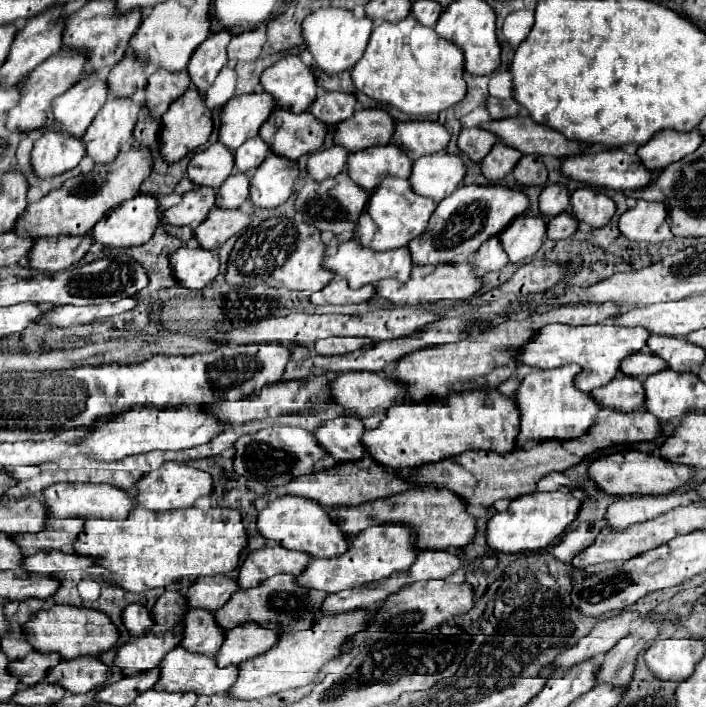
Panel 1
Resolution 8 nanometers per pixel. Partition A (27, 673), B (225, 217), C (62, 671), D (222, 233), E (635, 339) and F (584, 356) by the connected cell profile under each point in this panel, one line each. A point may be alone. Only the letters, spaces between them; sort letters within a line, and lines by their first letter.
A
B D
C
E F

